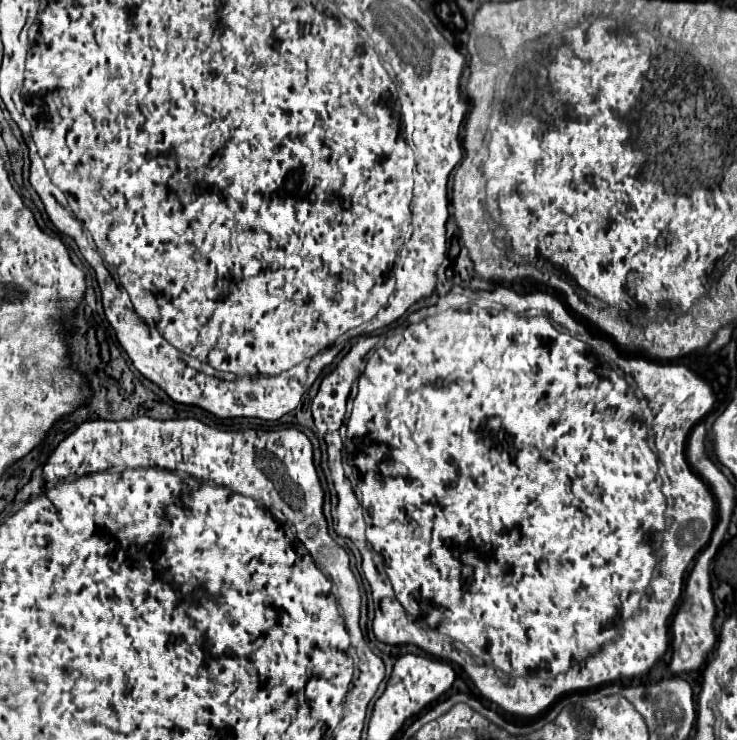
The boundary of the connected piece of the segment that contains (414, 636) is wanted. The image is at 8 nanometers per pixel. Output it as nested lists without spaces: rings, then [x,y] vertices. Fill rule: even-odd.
[[[455,285],[455,286],[453,286],[453,287],[452,287],[452,289],[451,289],[451,290],[450,290],[450,291],[449,291],[449,292],[448,292],[448,293],[447,293],[447,294],[446,294],[446,297],[442,297],[442,298],[441,298],[441,299],[440,299],[440,300],[439,300],[439,301],[438,301],[438,303],[437,303],[437,304],[436,304],[436,305],[432,305],[432,306],[429,306],[429,308],[426,308],[426,307],[425,307],[425,308],[423,308],[423,309],[420,309],[420,310],[418,310],[418,311],[416,311],[416,312],[414,312],[414,313],[412,313],[412,314],[411,314],[411,315],[410,315],[410,316],[409,316],[409,317],[408,317],[408,322],[409,322],[409,323],[411,323],[411,325],[400,325],[400,326],[399,326],[399,333],[395,333],[395,335],[391,335],[391,337],[387,337],[387,339],[385,339],[385,341],[383,341],[383,345],[381,345],[381,347],[377,347],[377,349],[375,349],[375,353],[373,353],[373,355],[371,355],[371,357],[369,357],[369,361],[367,361],[367,365],[366,365],[366,355],[367,355],[367,354],[368,354],[368,352],[369,352],[369,351],[370,351],[370,350],[372,350],[372,349],[373,349],[373,348],[374,348],[374,347],[375,347],[375,345],[376,345],[376,343],[377,343],[377,342],[378,342],[378,337],[376,337],[376,336],[370,336],[370,337],[364,337],[364,338],[360,338],[360,339],[359,339],[359,340],[358,340],[358,342],[355,342],[355,343],[354,343],[354,344],[353,344],[353,345],[352,345],[352,347],[351,347],[351,349],[350,349],[350,351],[349,351],[349,352],[348,352],[348,353],[347,353],[347,354],[346,354],[346,356],[345,356],[345,357],[344,357],[344,358],[343,358],[343,359],[342,359],[342,360],[341,360],[341,362],[340,362],[340,363],[339,363],[339,364],[338,364],[338,366],[337,366],[337,367],[336,367],[336,369],[335,369],[335,370],[334,370],[334,371],[333,371],[333,372],[331,372],[331,373],[330,373],[330,374],[329,374],[329,375],[328,375],[328,376],[326,376],[326,377],[325,377],[325,378],[324,378],[324,379],[323,379],[323,381],[322,381],[322,383],[321,383],[321,386],[320,386],[320,388],[319,388],[319,393],[317,393],[317,395],[316,395],[316,396],[315,396],[315,397],[314,397],[314,399],[313,399],[313,400],[312,400],[312,405],[311,405],[311,412],[312,412],[312,416],[313,416],[313,420],[314,420],[314,425],[315,425],[315,427],[317,427],[317,431],[319,431],[319,435],[323,435],[323,439],[325,439],[325,443],[327,443],[327,453],[329,453],[329,469],[331,469],[331,475],[333,475],[333,485],[335,485],[335,491],[337,491],[337,499],[339,499],[339,505],[337,505],[337,519],[339,519],[339,529],[337,529],[337,533],[339,533],[339,535],[343,535],[343,537],[349,537],[349,539],[351,539],[351,541],[353,541],[353,543],[355,543],[355,545],[357,545],[357,549],[359,549],[359,551],[361,551],[361,557],[363,557],[363,573],[365,573],[365,577],[367,577],[367,581],[369,581],[369,587],[371,587],[371,591],[373,591],[373,601],[375,601],[375,619],[373,619],[373,633],[375,633],[375,637],[377,637],[377,639],[379,639],[379,641],[381,641],[381,643],[387,643],[387,645],[403,645],[403,643],[411,643],[411,645],[417,645],[417,647],[421,647],[421,649],[423,649],[423,651],[427,651],[427,653],[429,653],[429,655],[433,655],[433,657],[437,657],[437,659],[443,659],[443,661],[449,661],[449,663],[457,663],[457,665],[459,665],[459,667],[463,667],[463,671],[465,671],[465,673],[467,673],[467,675],[469,675],[469,677],[471,677],[471,679],[473,679],[473,683],[475,683],[475,685],[477,685],[477,689],[479,689],[479,691],[481,691],[481,695],[483,695],[483,697],[487,697],[487,699],[489,699],[489,701],[493,701],[493,703],[497,703],[497,705],[499,705],[499,707],[501,707],[501,709],[505,709],[505,711],[509,711],[509,713],[511,713],[511,715],[519,715],[519,717],[537,717],[537,715],[539,715],[539,713],[543,713],[543,711],[545,711],[545,709],[547,709],[547,707],[549,707],[549,705],[551,705],[551,703],[553,703],[553,701],[555,701],[555,697],[559,697],[559,695],[563,695],[563,693],[569,693],[569,691],[581,691],[581,689],[597,689],[597,687],[601,687],[601,685],[607,685],[607,683],[625,683],[625,681],[637,681],[637,679],[641,679],[641,677],[645,677],[645,675],[647,675],[647,673],[649,673],[649,671],[651,671],[651,667],[653,667],[653,665],[655,665],[655,663],[657,663],[657,661],[659,661],[659,659],[661,659],[661,657],[663,657],[663,655],[665,655],[665,653],[667,653],[667,651],[669,651],[669,647],[671,647],[671,637],[669,637],[669,623],[671,623],[671,615],[673,615],[673,611],[675,611],[675,605],[677,605],[677,601],[679,601],[679,597],[681,597],[681,591],[683,591],[683,583],[685,583],[685,575],[687,575],[687,569],[689,569],[689,565],[691,565],[691,563],[693,563],[693,559],[695,559],[695,557],[697,557],[697,555],[699,555],[699,551],[701,551],[701,549],[703,549],[703,547],[705,547],[705,545],[707,545],[707,543],[709,543],[709,539],[711,539],[711,533],[713,533],[713,529],[715,529],[715,523],[717,523],[717,505],[715,505],[715,497],[713,497],[713,493],[711,493],[711,489],[709,489],[709,485],[707,485],[707,483],[705,483],[705,481],[703,481],[703,479],[701,479],[701,477],[699,477],[699,475],[697,475],[697,473],[693,473],[693,469],[691,469],[691,465],[689,465],[689,461],[687,461],[687,455],[685,455],[685,443],[687,443],[687,437],[689,437],[689,433],[691,433],[691,429],[693,429],[693,427],[695,427],[695,425],[697,425],[697,421],[701,421],[701,419],[703,419],[703,417],[705,417],[705,415],[707,415],[707,413],[709,413],[709,411],[711,411],[711,409],[713,409],[713,405],[715,405],[715,393],[713,393],[713,387],[711,387],[711,385],[709,385],[709,383],[707,383],[707,381],[705,381],[705,379],[703,379],[703,377],[699,377],[699,375],[697,375],[697,373],[695,373],[695,371],[691,371],[691,369],[687,369],[687,367],[686,367],[686,366],[685,366],[685,365],[683,365],[683,364],[680,364],[680,363],[671,363],[671,365],[665,365],[665,363],[659,363],[659,361],[653,361],[653,359],[649,359],[649,357],[643,357],[643,355],[623,355],[623,353],[621,353],[621,351],[619,351],[619,349],[617,349],[617,347],[615,347],[615,345],[613,345],[613,343],[611,343],[611,341],[609,341],[609,339],[605,339],[605,337],[601,337],[601,335],[597,335],[597,333],[595,333],[595,331],[591,331],[591,329],[587,329],[587,327],[585,327],[585,325],[583,325],[583,323],[581,323],[581,321],[579,321],[579,319],[575,319],[575,317],[573,317],[573,313],[571,313],[571,311],[569,311],[569,307],[567,307],[567,305],[565,305],[565,303],[564,303],[564,301],[563,301],[563,300],[562,300],[562,299],[561,299],[561,298],[560,298],[560,297],[559,297],[559,296],[557,296],[557,297],[556,297],[556,296],[555,296],[555,295],[553,295],[553,294],[550,294],[550,293],[547,293],[547,292],[544,292],[544,291],[540,291],[540,290],[538,290],[538,289],[536,289],[536,288],[535,288],[535,289],[533,289],[533,290],[532,290],[532,292],[531,292],[531,291],[529,291],[529,293],[519,293],[519,291],[515,291],[515,289],[509,289],[509,287],[505,287],[505,285],[497,285],[497,287],[495,287],[495,289],[493,289],[493,291],[472,291],[472,290],[471,290],[471,289],[467,289],[467,287],[460,287],[460,286],[457,286],[457,285]],[[479,304],[490,304],[490,305],[491,305],[491,306],[490,306],[490,307],[489,307],[489,308],[488,308],[488,309],[485,309],[485,307],[479,307]],[[609,361],[613,361],[613,363],[615,363],[615,365],[619,365],[619,369],[623,369],[623,371],[625,371],[625,373],[627,373],[627,375],[633,375],[633,377],[635,377],[635,379],[637,379],[637,381],[639,381],[639,387],[641,387],[641,391],[643,391],[643,395],[645,395],[645,397],[647,397],[647,401],[649,401],[649,407],[651,407],[651,409],[653,409],[653,413],[655,413],[655,423],[653,423],[653,431],[655,431],[655,443],[657,443],[657,455],[655,455],[655,451],[653,451],[653,449],[651,449],[651,447],[649,447],[649,443],[647,443],[647,439],[645,439],[645,433],[643,433],[643,425],[641,425],[641,417],[639,417],[639,397],[637,397],[637,395],[635,395],[635,389],[633,389],[633,387],[631,387],[631,385],[629,385],[629,383],[627,383],[627,379],[625,379],[625,375],[623,375],[623,373],[621,373],[621,371],[619,371],[619,369],[613,369],[613,365],[611,365],[611,363],[609,363]],[[353,391],[357,391],[357,397],[355,397],[355,401],[353,401],[353,411],[351,411],[351,417],[349,417],[349,423],[347,423],[347,445],[345,445],[345,451],[347,451],[347,459],[349,459],[349,461],[347,461],[347,463],[349,463],[349,465],[351,465],[351,467],[353,467],[353,469],[355,469],[355,473],[357,473],[357,487],[359,487],[359,491],[361,491],[361,503],[363,503],[363,515],[361,515],[361,505],[359,505],[359,499],[357,499],[357,497],[355,497],[355,493],[353,493],[353,487],[351,487],[351,483],[349,483],[349,479],[347,479],[347,477],[345,477],[345,471],[343,471],[343,461],[341,461],[341,439],[339,439],[339,425],[341,425],[341,421],[343,421],[343,415],[345,415],[345,405],[347,405],[347,395],[348,395],[348,397],[349,397],[349,395],[350,395],[350,393],[353,393]],[[665,511],[667,511],[667,533],[669,533],[669,535],[671,535],[671,543],[663,543],[663,547],[661,547],[661,551],[663,551],[663,555],[661,555],[661,561],[659,561],[659,559],[657,559],[657,551],[655,551],[655,549],[653,549],[653,547],[651,547],[651,539],[653,539],[653,535],[655,535],[655,533],[661,533],[661,531],[665,531]]]

